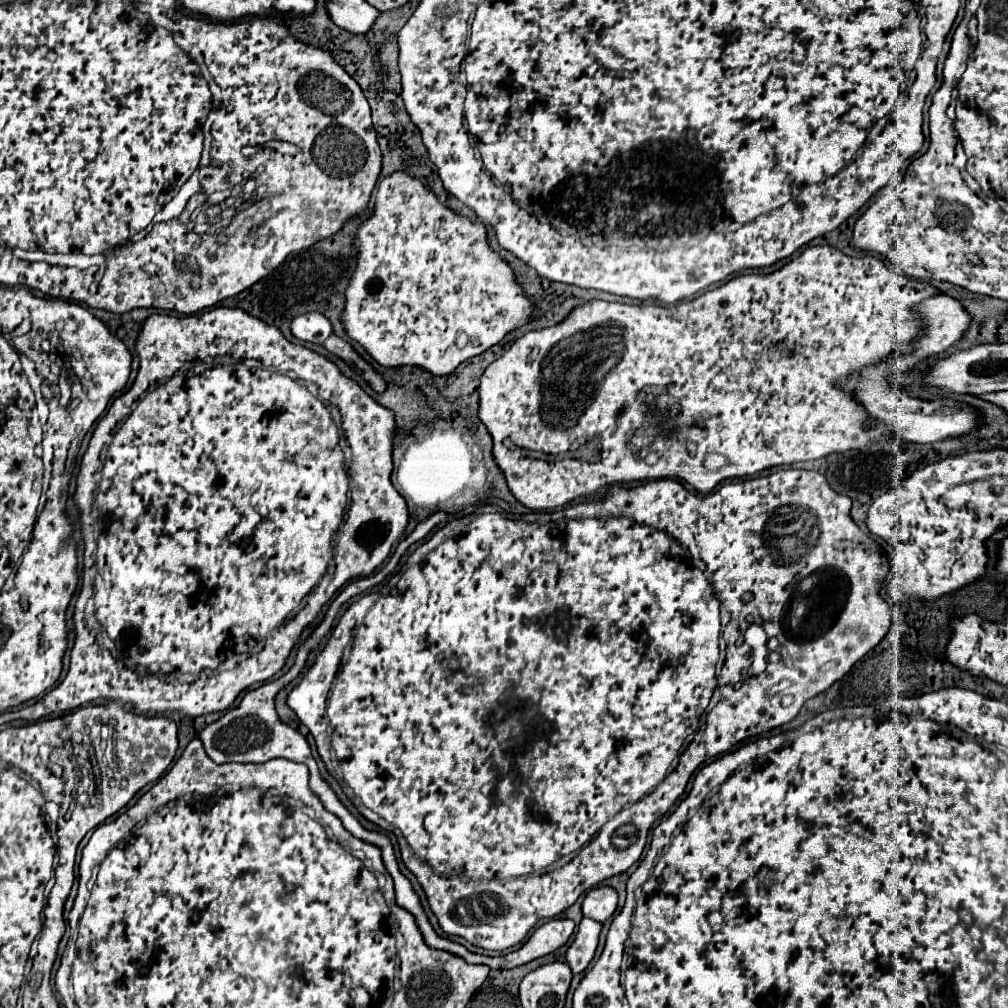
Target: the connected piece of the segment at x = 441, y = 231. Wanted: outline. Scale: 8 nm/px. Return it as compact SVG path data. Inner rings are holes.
M396 170L392 172L390 176L386 176L380 184L378 184L378 190L376 190L376 200L374 200L374 212L368 220L360 222L356 232L354 232L354 240L352 240L352 246L358 250L358 256L356 256L356 268L350 276L350 282L348 282L348 288L344 292L346 296L346 304L344 304L344 314L340 316L342 320L342 326L344 326L344 332L348 334L348 338L356 340L380 366L384 368L400 368L400 366L418 366L434 376L448 376L456 370L458 364L462 364L464 360L472 358L472 356L478 356L482 354L484 350L496 346L502 342L502 338L506 334L510 334L512 330L528 324L534 316L534 310L536 306L532 306L532 302L528 300L528 296L524 294L522 286L516 282L516 276L512 272L512 268L504 262L504 258L500 258L488 244L488 232L486 232L486 226L482 222L472 222L470 218L462 216L462 214L456 214L452 212L448 206L444 206L436 194L426 188L420 180L412 178L410 174L402 172L402 170Z

